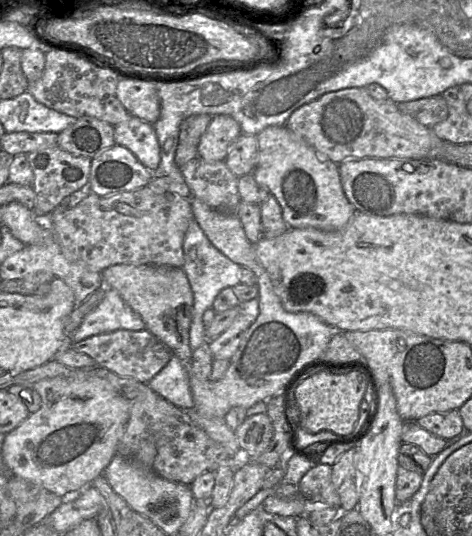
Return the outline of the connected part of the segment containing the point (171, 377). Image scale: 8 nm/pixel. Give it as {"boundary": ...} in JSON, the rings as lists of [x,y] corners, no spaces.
{"boundary":[[[175,355],[147,385],[158,395],[183,410],[193,410],[194,400],[189,374],[182,361]]]}

